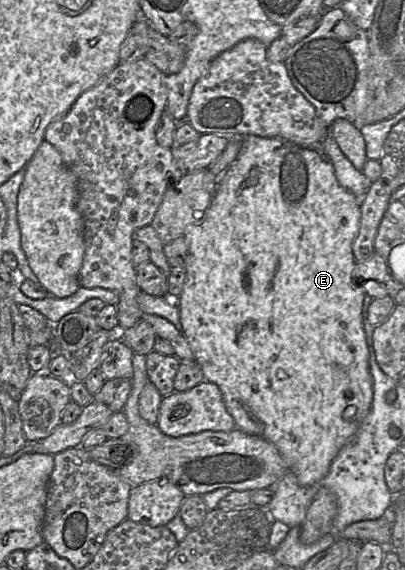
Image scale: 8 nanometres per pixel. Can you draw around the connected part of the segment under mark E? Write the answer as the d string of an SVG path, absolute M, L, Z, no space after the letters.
M248 135L240 138L242 138L242 141L239 154L236 160L219 177L217 177L216 190L206 214L202 219L203 221L198 224L187 226L184 232L188 249L185 264L186 280L182 293L177 299L177 305L180 310L182 333L184 334L193 352L195 361L202 369L205 380L215 383L220 388L226 409L233 417L236 428L245 433L263 437L273 443L285 463L287 472L293 473L297 477L300 485L311 486L321 481L328 474L331 463L337 456L338 452L352 440L362 421L368 415L373 400L373 379L370 373L369 351L364 325L362 322L363 301L367 294L354 276L354 267L356 262L352 251L353 241L358 235L360 229L360 199L339 184L335 176L331 159L325 153L322 142L295 143L281 137L262 137L256 135Z

